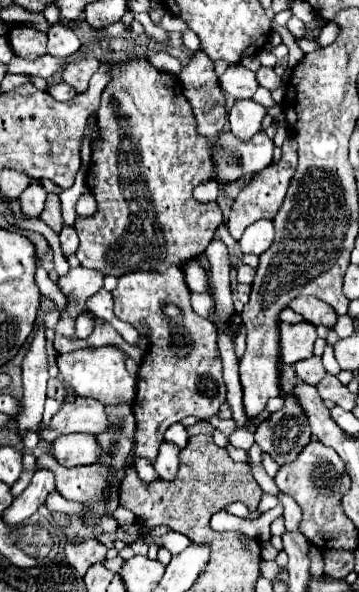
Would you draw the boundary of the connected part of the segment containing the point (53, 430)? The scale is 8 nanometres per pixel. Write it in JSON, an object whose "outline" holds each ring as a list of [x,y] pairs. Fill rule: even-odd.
{"outline":[[[75,397],[71,403],[63,403],[57,415],[53,415],[51,423],[41,433],[41,439],[55,441],[61,435],[69,433],[105,433],[111,429],[111,421],[107,417],[105,407],[99,401],[89,397]]]}

